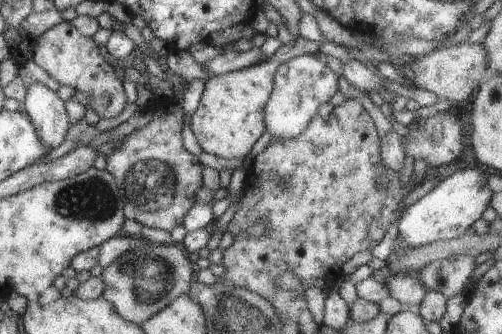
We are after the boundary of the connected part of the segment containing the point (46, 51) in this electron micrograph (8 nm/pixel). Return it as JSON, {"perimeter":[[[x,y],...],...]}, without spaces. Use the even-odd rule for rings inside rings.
{"perimeter":[[[62,21],[56,26],[44,31],[38,37],[32,59],[40,68],[59,82],[60,85],[74,86],[90,96],[90,106],[103,118],[116,118],[124,106],[126,96],[122,82],[116,78],[115,66],[106,63],[100,55],[100,49],[92,37],[85,37],[68,21]]]}

